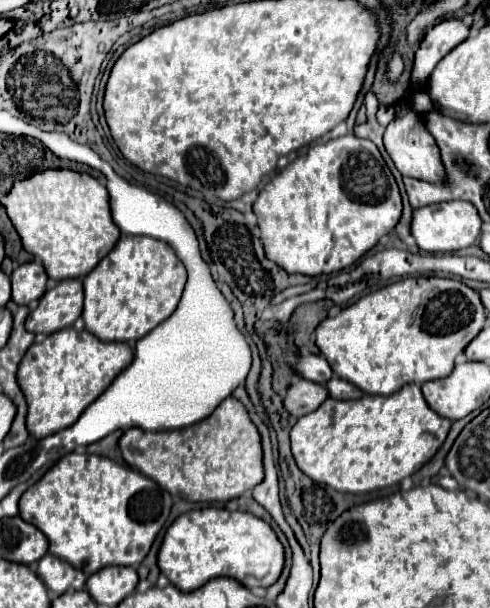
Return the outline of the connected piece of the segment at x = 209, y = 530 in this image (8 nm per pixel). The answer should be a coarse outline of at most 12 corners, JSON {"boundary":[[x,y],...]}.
{"boundary":[[250,512],[178,516],[158,566],[184,592],[272,586],[284,546]]}

